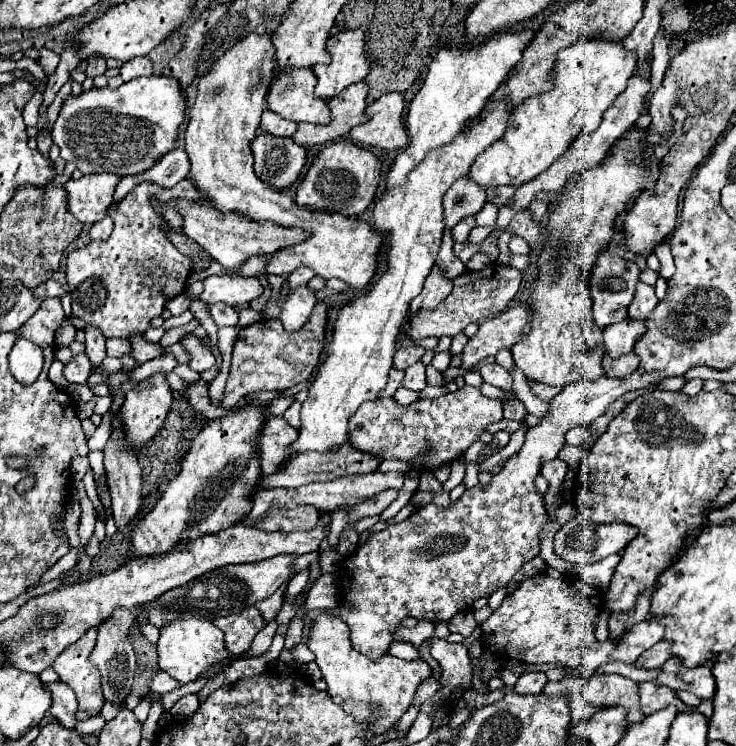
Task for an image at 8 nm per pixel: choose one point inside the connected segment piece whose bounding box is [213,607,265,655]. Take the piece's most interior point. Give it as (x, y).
(239, 629)

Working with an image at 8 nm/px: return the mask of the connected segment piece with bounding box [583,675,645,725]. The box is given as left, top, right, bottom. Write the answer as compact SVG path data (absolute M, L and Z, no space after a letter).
M595 675L583 687L583 699L593 707L623 705L627 707L629 725L643 721L643 711L639 705L639 687L635 681L623 675Z

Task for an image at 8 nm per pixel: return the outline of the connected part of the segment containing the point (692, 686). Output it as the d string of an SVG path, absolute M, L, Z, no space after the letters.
M669 659L667 663L671 665L661 667L659 677L655 679L657 687L669 687L673 691L689 691L701 699L713 697L715 691L715 679L711 673L713 661L703 663L703 667L695 667L691 671L683 671L683 667L679 667L679 659Z

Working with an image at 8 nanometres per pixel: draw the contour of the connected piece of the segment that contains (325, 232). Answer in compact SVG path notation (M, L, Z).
M251 31L217 57L211 69L199 79L199 95L189 111L189 125L185 131L185 149L191 161L189 179L221 213L239 213L261 225L273 223L281 227L297 227L309 233L303 243L267 255L267 273L289 275L299 267L311 267L315 275L323 279L337 277L349 287L361 289L375 275L377 251L381 247L381 237L373 227L361 219L343 217L341 213L299 207L289 195L273 189L253 171L249 143L259 131L259 115L265 111L265 95L273 79L271 73L277 67L271 35L273 31L263 35Z

